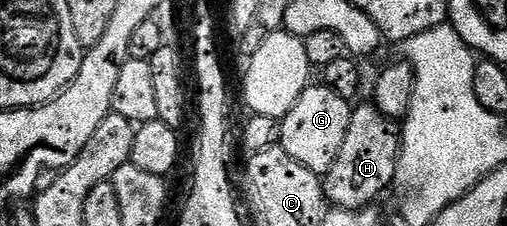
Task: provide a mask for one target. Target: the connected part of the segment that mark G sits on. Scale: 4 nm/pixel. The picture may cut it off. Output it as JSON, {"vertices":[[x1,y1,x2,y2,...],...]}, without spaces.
{"vertices":[[311,84,292,104,292,112,281,119,282,141,281,145,292,160,300,160,304,168,325,176,328,168,336,161,340,148,344,144,344,135,348,133,348,120,350,119,351,103,345,98,336,96,332,88,324,84]]}

